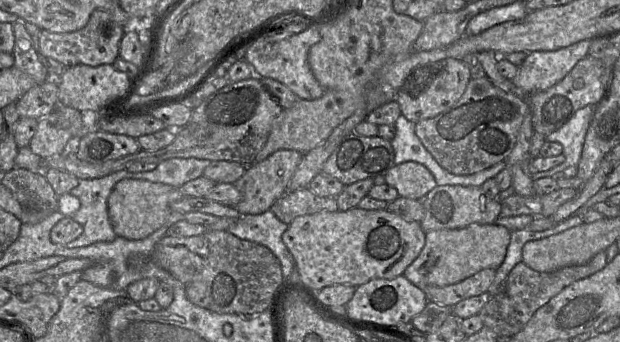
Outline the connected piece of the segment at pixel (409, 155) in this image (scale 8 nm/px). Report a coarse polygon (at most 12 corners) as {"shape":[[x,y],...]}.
{"shape":[[400,115],[390,141],[395,165],[417,162],[436,184],[481,187],[506,167],[500,162],[471,175],[441,167],[415,133],[415,123]]}

